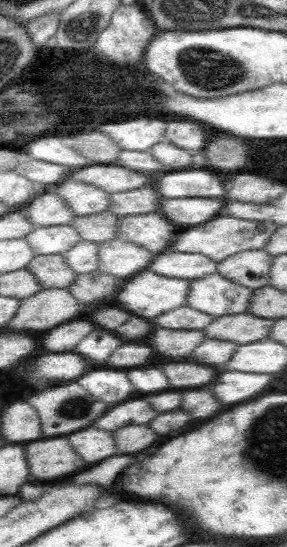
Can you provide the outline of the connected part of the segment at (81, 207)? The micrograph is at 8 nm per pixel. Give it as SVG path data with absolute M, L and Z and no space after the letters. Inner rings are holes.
M64 179L56 184L54 193L66 202L75 217L88 217L108 209L108 194L80 181Z

